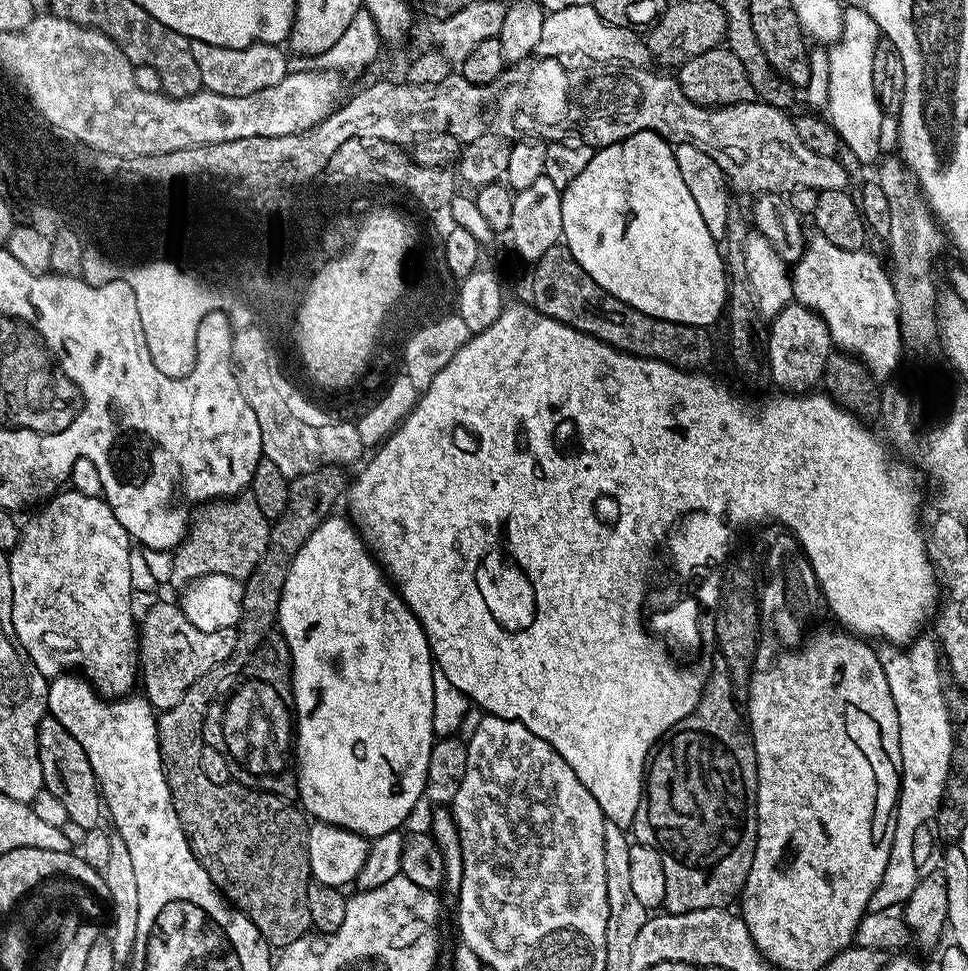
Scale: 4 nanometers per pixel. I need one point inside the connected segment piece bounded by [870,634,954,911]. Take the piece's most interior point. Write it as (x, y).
(926, 729)

